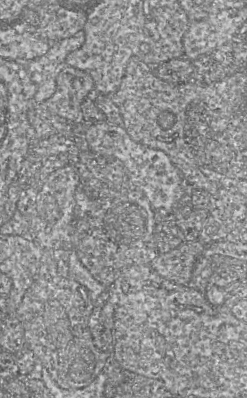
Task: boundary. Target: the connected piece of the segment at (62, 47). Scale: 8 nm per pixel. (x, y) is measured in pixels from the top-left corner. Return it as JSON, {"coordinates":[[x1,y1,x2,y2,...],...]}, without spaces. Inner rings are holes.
{"coordinates":[[81,30,72,37,53,43,43,56,24,62,32,81,37,86,34,96,36,105,42,105,54,94,56,78,67,65,67,55,79,49,84,44,84,41,85,34]]}

